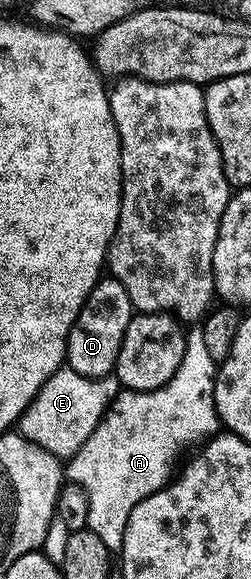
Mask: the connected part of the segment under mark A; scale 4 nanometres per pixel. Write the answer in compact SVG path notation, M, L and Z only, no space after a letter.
M189 328L184 358L172 378L154 391L120 391L80 450L67 458L67 480L81 485L88 496L88 529L106 543L108 550L118 551L124 546L130 511L173 480L176 460L184 449L207 442L221 428L214 403L217 368L206 351L200 328Z

